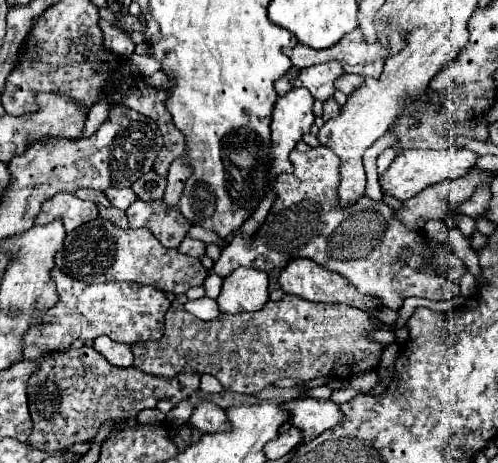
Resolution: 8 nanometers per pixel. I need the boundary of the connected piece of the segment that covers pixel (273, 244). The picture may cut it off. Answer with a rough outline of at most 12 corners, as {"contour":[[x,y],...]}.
{"contour":[[289,155],[251,239],[237,233],[213,271],[283,269],[305,257],[399,309],[453,299],[427,237],[383,201],[339,205],[339,157]]}

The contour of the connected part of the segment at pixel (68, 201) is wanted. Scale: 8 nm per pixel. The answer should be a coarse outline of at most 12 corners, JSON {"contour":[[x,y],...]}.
{"contour":[[57,193],[35,223],[63,219],[67,231],[97,217],[93,201]]}

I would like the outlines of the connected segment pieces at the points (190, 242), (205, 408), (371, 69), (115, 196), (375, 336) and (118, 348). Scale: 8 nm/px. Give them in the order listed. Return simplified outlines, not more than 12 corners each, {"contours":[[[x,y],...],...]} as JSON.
{"contours":[[[183,239],[179,251],[201,259],[205,243],[197,239]],[[201,401],[189,419],[199,431],[227,429],[225,411]],[[383,61],[345,65],[345,73],[379,79]],[[109,187],[105,191],[111,205],[121,211],[137,201],[133,189]],[[375,329],[369,333],[373,341],[387,347],[395,341],[393,331]],[[97,337],[93,345],[115,367],[131,367],[133,353],[125,343]]]}

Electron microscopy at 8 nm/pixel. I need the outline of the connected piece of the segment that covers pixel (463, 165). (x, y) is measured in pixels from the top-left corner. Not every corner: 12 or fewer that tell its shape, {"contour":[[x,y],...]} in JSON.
{"contour":[[407,149],[381,175],[401,201],[457,179],[479,155],[461,149]]}

